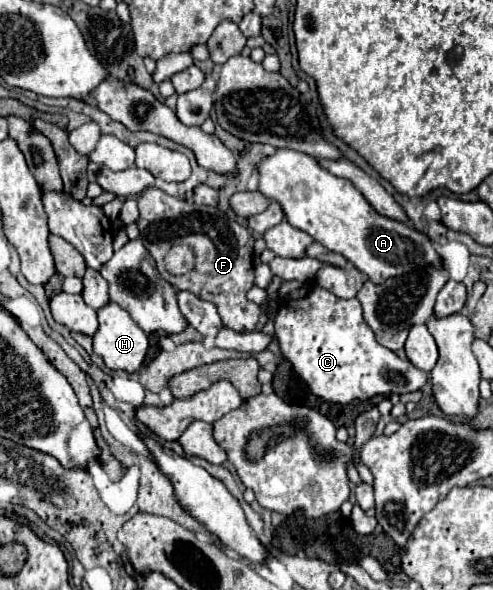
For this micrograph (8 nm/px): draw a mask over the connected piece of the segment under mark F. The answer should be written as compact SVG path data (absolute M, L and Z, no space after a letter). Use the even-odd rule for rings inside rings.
M147 187L139 197L139 231L141 241L157 263L159 275L177 289L191 291L193 295L211 301L221 315L225 327L233 331L253 331L261 315L261 307L247 299L247 291L253 287L253 235L247 227L223 215L219 209L211 209L211 235L209 235L209 207L197 205L187 199L177 199L163 193L157 187ZM185 243L195 251L195 269L185 275L169 275L165 271L163 257L171 245Z

